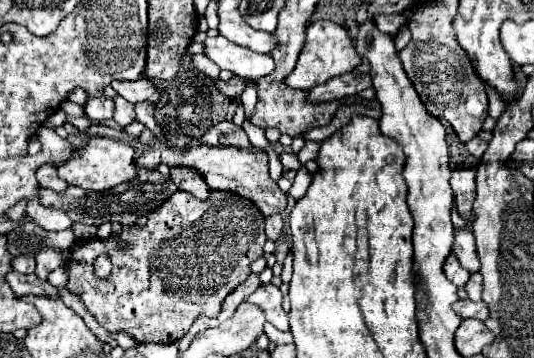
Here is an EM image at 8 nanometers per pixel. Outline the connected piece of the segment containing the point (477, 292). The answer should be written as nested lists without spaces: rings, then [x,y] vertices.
[[[471,273],[465,291],[471,301],[481,301],[481,273]]]

